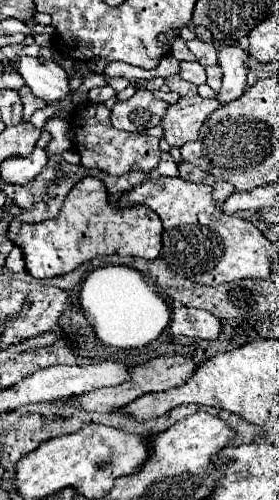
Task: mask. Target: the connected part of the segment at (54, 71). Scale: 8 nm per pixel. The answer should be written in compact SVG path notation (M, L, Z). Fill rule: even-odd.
M21 56L17 60L17 72L23 76L31 92L43 98L47 104L65 98L69 92L69 76L53 60Z

